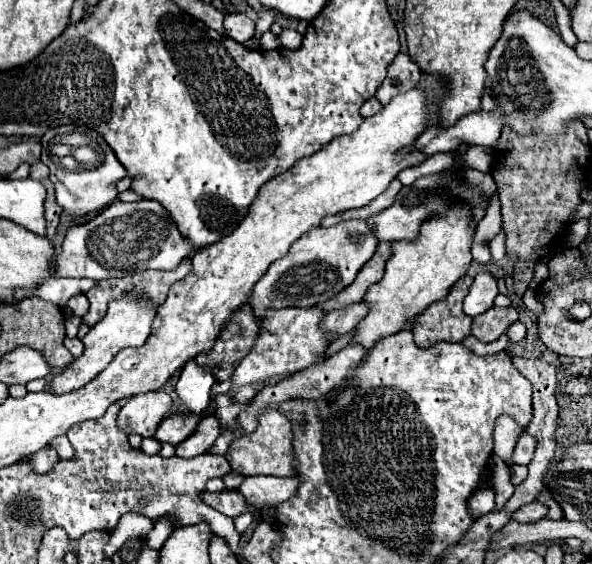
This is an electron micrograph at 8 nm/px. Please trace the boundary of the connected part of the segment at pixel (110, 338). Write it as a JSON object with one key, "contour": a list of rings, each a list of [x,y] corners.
{"contour":[[[124,295],[122,299],[116,299],[108,305],[108,311],[104,315],[104,319],[100,323],[96,323],[88,333],[86,337],[82,339],[84,343],[84,353],[74,359],[62,373],[58,373],[48,389],[50,393],[54,395],[62,395],[62,393],[70,393],[78,387],[84,387],[88,381],[92,381],[112,359],[118,351],[122,351],[124,347],[140,347],[150,331],[152,331],[152,321],[156,317],[156,307],[150,305],[150,301],[142,301],[138,297],[132,297],[132,295]]]}

